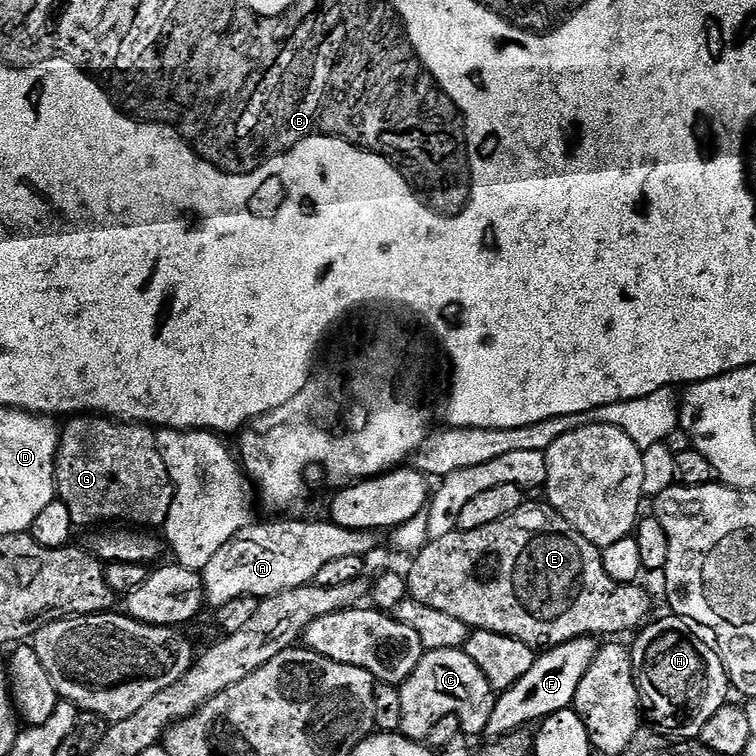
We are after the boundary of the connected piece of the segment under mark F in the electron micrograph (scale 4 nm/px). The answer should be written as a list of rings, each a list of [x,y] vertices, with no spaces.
[[[584,637],[555,645],[541,653],[529,672],[497,697],[495,710],[486,731],[487,735],[492,735],[492,738],[507,736],[528,726],[524,724],[534,720],[543,721],[544,718],[571,707],[577,688],[588,672],[590,664],[595,660],[599,647],[595,637]]]

